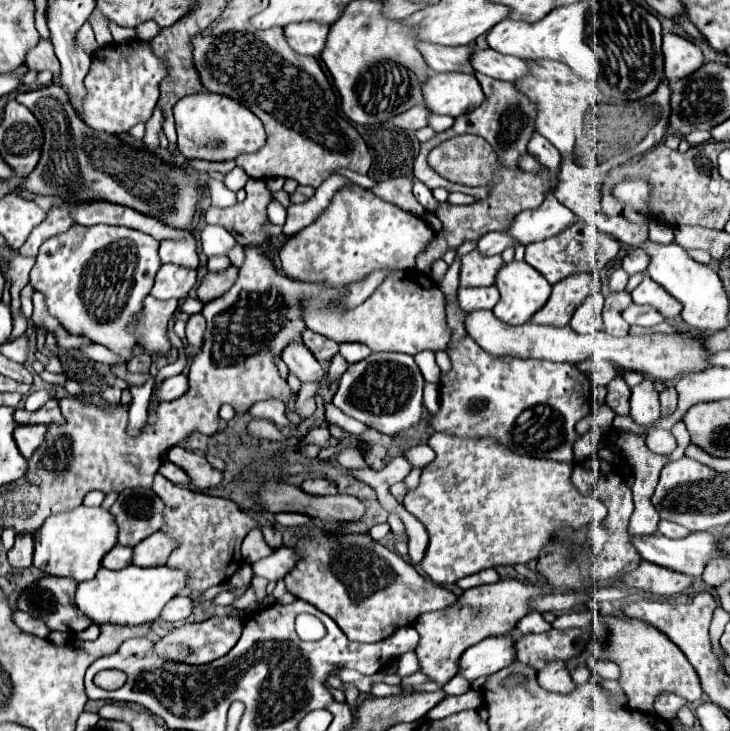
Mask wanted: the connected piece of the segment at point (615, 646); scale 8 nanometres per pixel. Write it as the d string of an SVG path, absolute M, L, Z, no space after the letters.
M603 616L603 622L609 626L609 642L603 648L605 660L611 660L619 666L621 676L617 678L621 690L627 694L631 708L641 712L653 712L655 698L669 690L687 702L699 702L703 696L701 682L697 678L697 672L685 658L685 654L657 628L647 626L641 620L625 622L621 618Z

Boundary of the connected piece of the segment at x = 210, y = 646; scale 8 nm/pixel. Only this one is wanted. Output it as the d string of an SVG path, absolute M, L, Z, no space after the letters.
M213 616L197 624L183 624L179 628L173 628L159 642L155 642L153 650L161 654L161 658L169 658L173 662L185 662L191 666L201 666L205 662L213 662L225 656L237 644L239 636L241 636L241 620L229 616Z

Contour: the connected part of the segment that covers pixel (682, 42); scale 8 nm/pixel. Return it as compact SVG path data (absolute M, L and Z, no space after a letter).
M663 34L663 56L665 56L665 76L669 80L687 78L693 70L699 70L705 60L701 48L677 34Z

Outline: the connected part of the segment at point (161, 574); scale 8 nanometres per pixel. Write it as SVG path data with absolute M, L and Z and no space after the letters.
M127 566L123 570L101 568L93 580L79 582L77 586L77 606L85 616L97 624L145 624L159 618L161 610L169 600L187 588L189 572L169 566Z

